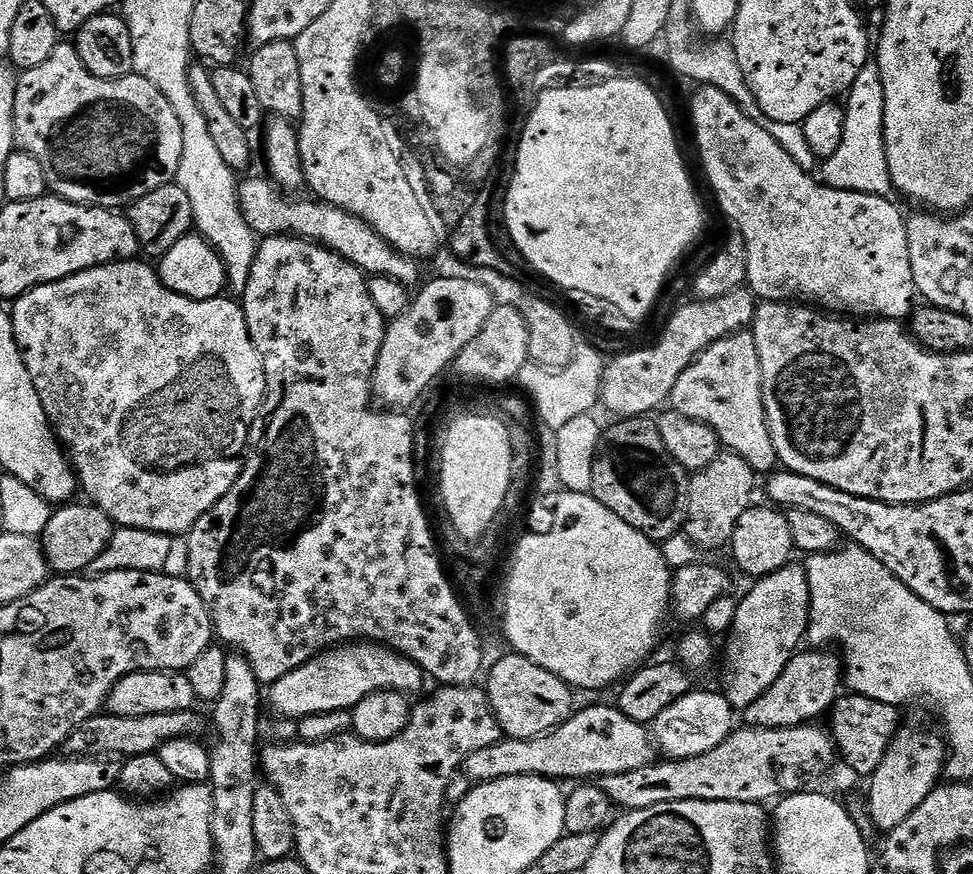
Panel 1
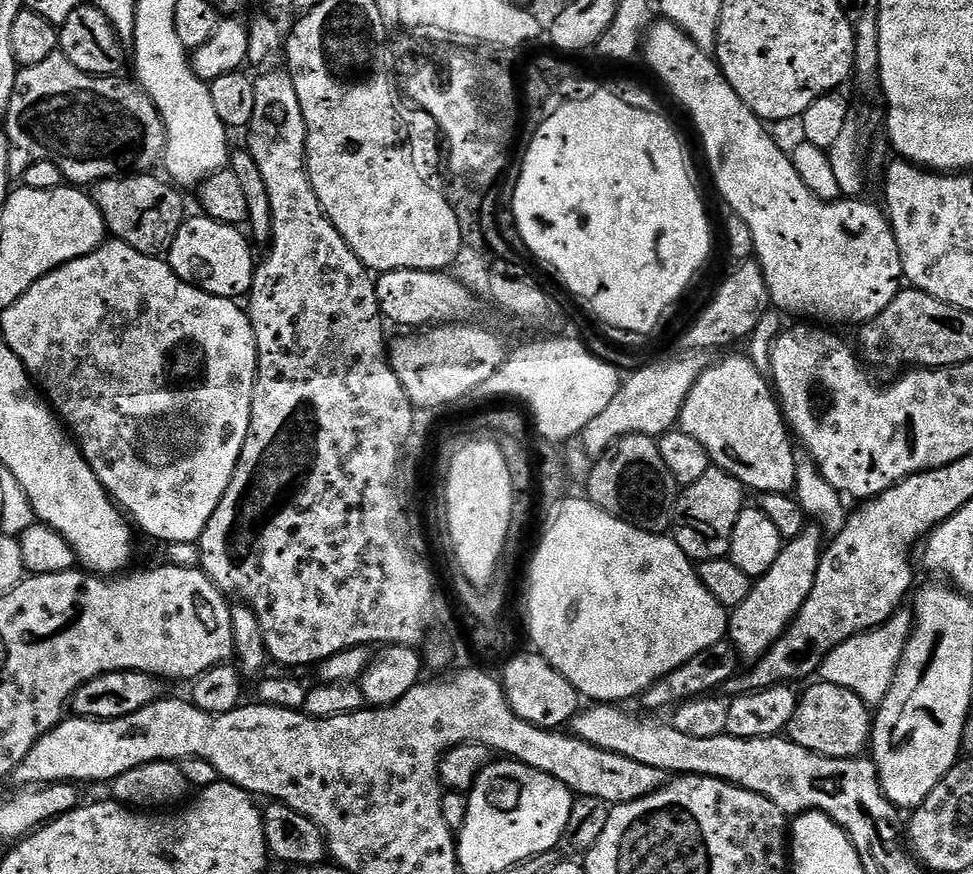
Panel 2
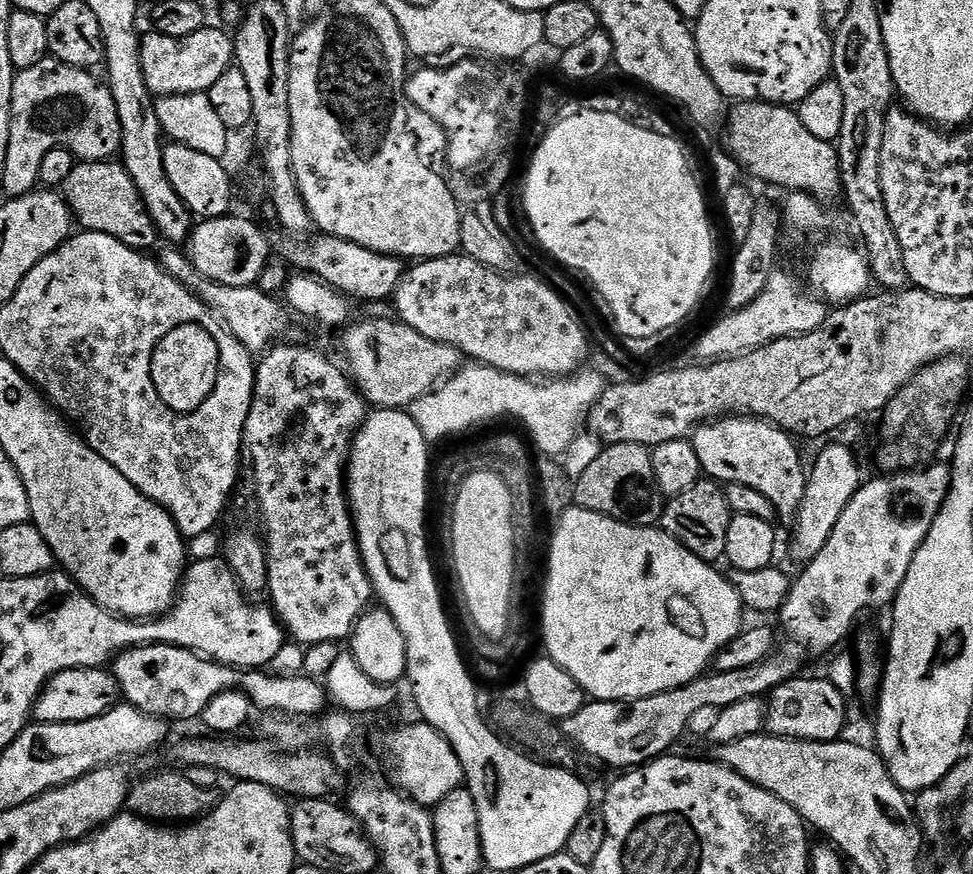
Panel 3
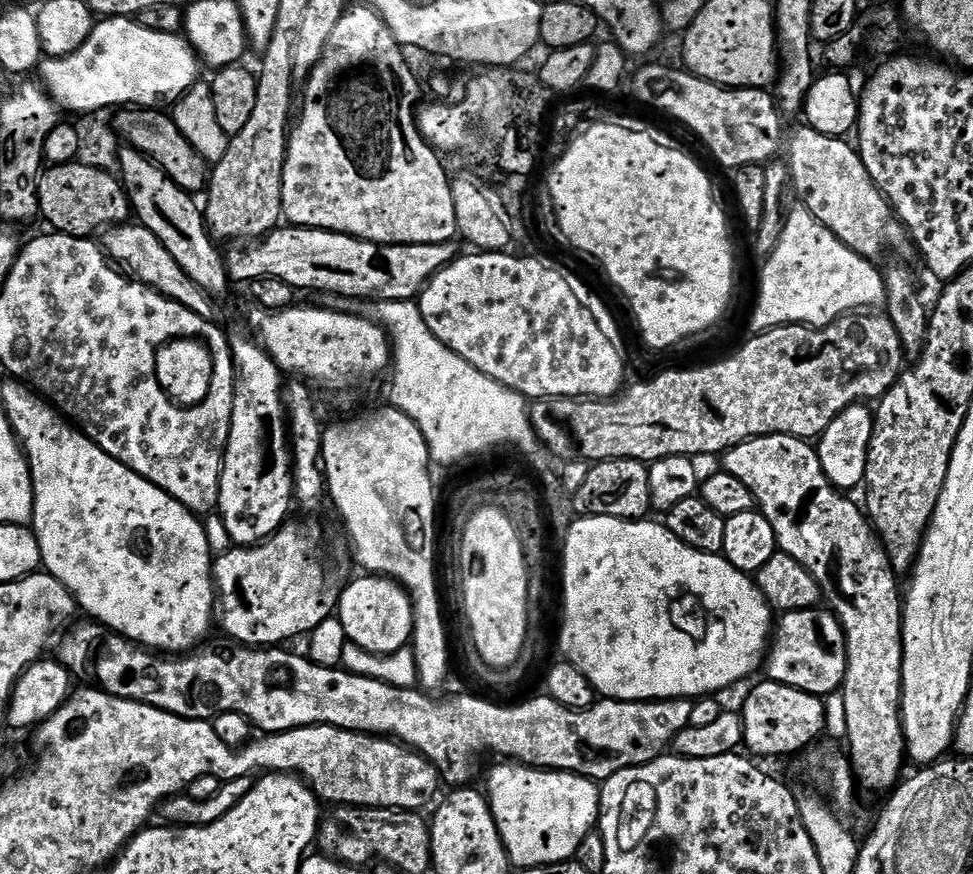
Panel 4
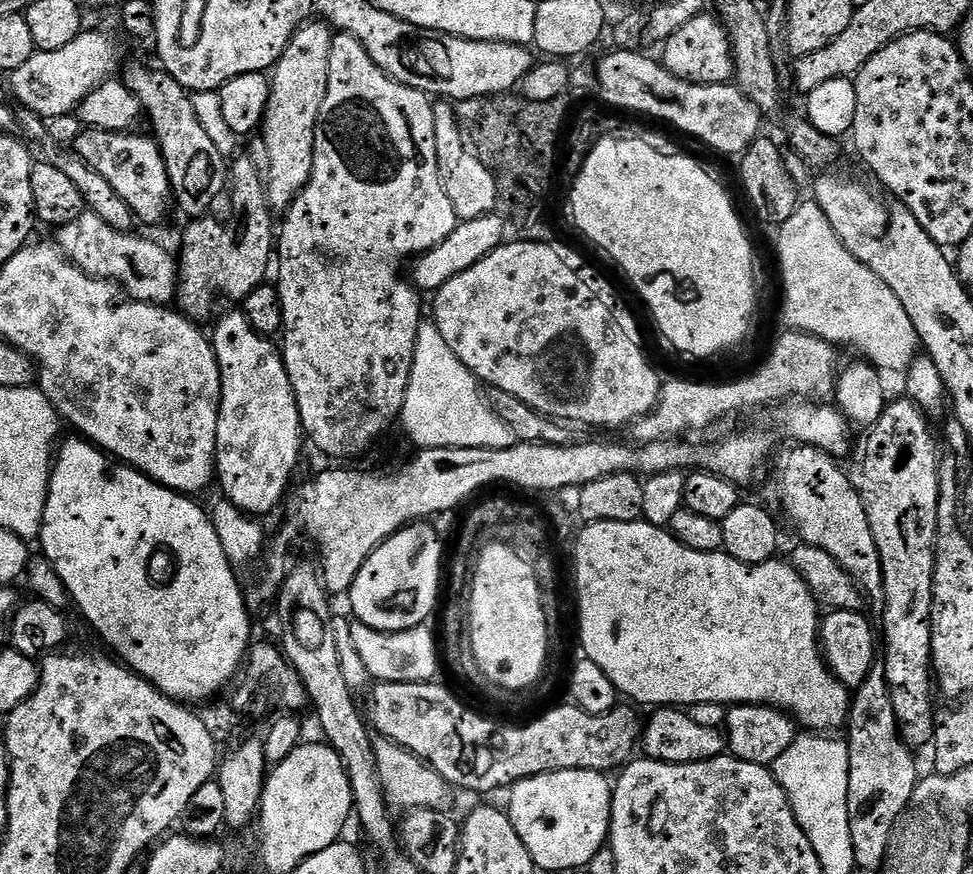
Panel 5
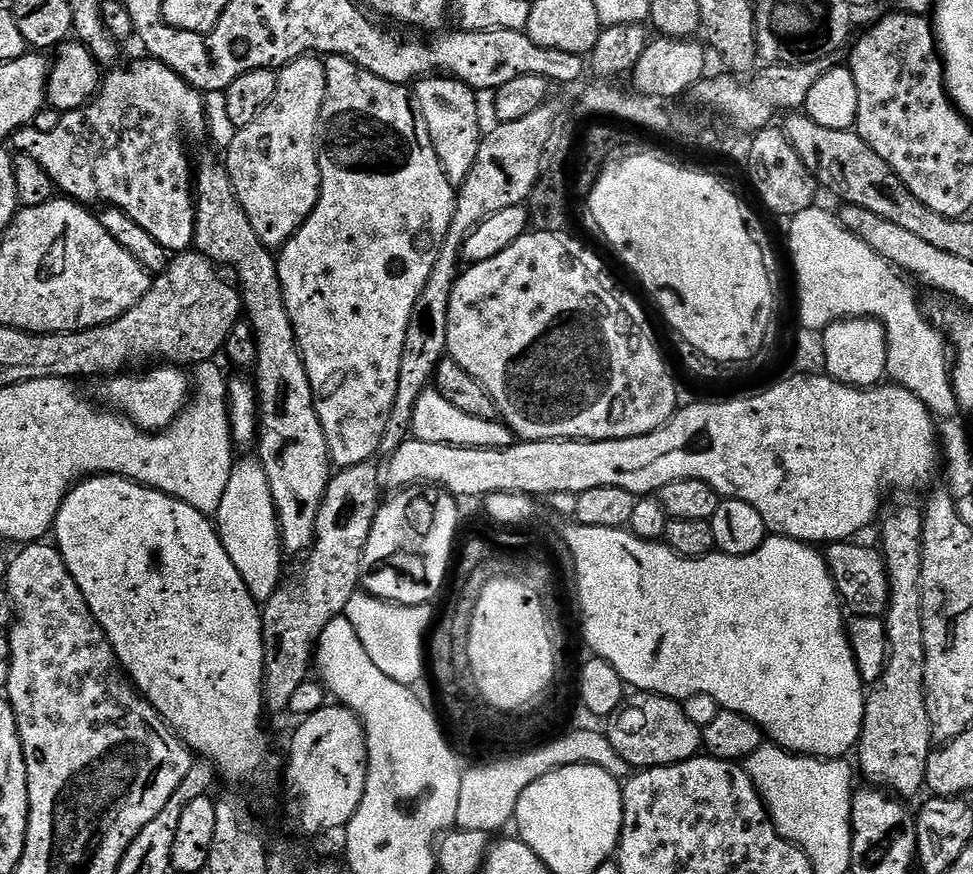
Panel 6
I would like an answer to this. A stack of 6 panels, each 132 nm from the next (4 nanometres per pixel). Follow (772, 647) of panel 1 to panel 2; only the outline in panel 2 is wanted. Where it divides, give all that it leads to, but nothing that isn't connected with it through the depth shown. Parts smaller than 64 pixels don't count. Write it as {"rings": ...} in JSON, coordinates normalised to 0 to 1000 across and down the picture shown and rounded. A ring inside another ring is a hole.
{"rings":[[[835,597],[827,601],[820,616],[807,621],[805,629],[801,632],[799,642],[788,653],[788,657],[774,667],[767,688],[751,699],[748,730],[755,738],[762,752],[767,751],[771,757],[779,755],[818,706],[824,689],[836,674],[847,625],[845,616],[847,616],[847,609],[840,598]]]}

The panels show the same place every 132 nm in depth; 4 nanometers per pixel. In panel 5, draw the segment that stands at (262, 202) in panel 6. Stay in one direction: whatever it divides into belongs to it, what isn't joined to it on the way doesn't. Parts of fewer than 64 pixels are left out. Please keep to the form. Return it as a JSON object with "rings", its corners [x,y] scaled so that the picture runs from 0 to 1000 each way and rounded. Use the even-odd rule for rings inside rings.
{"rings":[[[313,25],[308,29],[307,34],[302,39],[302,43],[294,53],[294,57],[290,62],[290,66],[284,72],[283,78],[277,82],[277,95],[280,97],[280,106],[275,113],[273,121],[273,130],[269,143],[269,152],[271,151],[271,178],[275,182],[275,192],[273,188],[273,214],[275,216],[275,236],[281,240],[295,240],[304,229],[304,224],[314,213],[314,208],[321,198],[323,190],[323,158],[325,157],[325,141],[327,140],[327,130],[331,117],[335,112],[335,94],[339,89],[339,57],[341,56],[342,33],[332,25]]]}

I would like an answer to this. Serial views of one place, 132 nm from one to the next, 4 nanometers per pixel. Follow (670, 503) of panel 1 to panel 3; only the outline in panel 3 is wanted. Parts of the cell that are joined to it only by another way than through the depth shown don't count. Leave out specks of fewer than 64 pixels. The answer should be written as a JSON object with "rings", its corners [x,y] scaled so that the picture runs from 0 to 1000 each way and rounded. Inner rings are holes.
{"rings":[[[661,508],[624,509],[598,546],[590,550],[591,580],[601,581],[610,588],[626,590],[653,604],[677,601],[684,569],[678,563],[676,547],[672,547],[670,518]]]}

